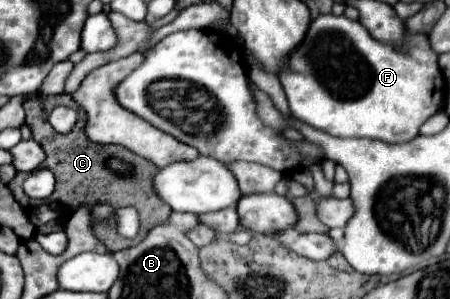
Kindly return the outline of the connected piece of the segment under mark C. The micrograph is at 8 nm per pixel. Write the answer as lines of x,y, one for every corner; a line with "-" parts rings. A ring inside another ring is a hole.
67,93
57,95
57,97
45,97
45,99
43,97
35,97
35,99
25,103
25,113
27,113
25,123
29,125
29,129
33,127
33,139
47,153
45,167
51,167
51,171
53,171
53,175
57,179
55,191
53,191
53,195
47,201
63,205
61,213
65,213
65,209
67,211
77,211
83,205
97,205
97,203
109,203
113,209
119,209
119,207
125,207
125,205
133,205
133,207
137,207
139,217
141,217
141,229
139,229
139,235
135,239
119,237
117,231
115,231
113,221
101,221
101,223
97,223
97,227
93,231
95,231
97,239
109,251
119,251
119,249
127,249
127,247
137,245
137,241
141,241
141,237
145,237
145,233
153,225
157,225
161,221
167,221
167,217
171,213
169,205
165,205
163,201
157,201
157,195
151,189
151,179
153,179
153,173
157,173
157,167
151,161
145,161
145,159
133,155
125,147
99,145
99,143
89,141
83,133
77,133
77,135
61,135
61,133
57,133
51,127
51,123
49,123
49,113
55,107
59,107
59,105
77,109
77,105
73,103
71,95
67,95
-
111,157
117,157
123,163
131,165
131,173
129,175
119,175
113,169
109,169
107,161
-
141,177
147,177
147,179
141,181
-
139,181
141,181
141,185
139,185

